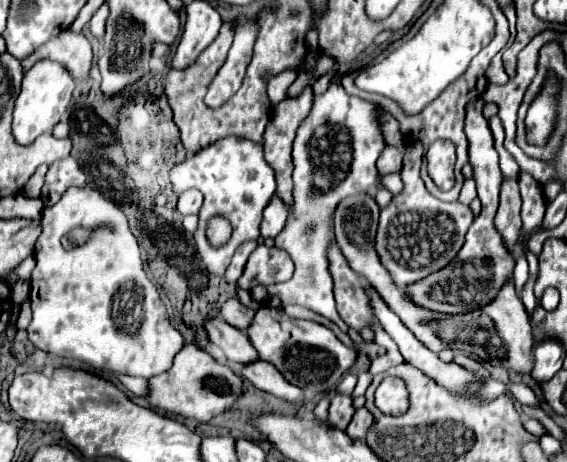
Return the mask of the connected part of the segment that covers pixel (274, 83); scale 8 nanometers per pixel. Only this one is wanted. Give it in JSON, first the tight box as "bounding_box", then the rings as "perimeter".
{"bounding_box":[265,73,297,105],"perimeter":[[[280,73],[277,75],[265,76],[267,80],[267,95],[269,95],[269,103],[277,105],[281,99],[287,97],[287,89],[289,85],[295,81],[297,73]]]}

